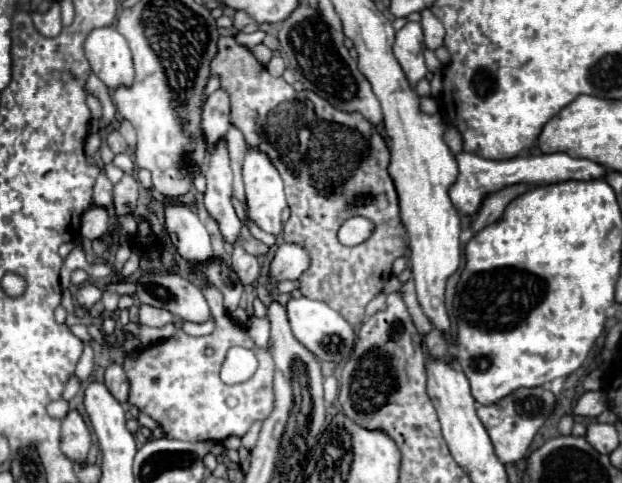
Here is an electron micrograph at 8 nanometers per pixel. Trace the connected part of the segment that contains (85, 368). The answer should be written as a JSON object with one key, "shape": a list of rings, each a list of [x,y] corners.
{"shape":[[[85,342],[85,352],[83,352],[83,358],[79,360],[77,364],[77,370],[75,370],[75,376],[85,382],[89,376],[91,376],[91,370],[93,370],[93,350],[89,346],[89,342]]]}

